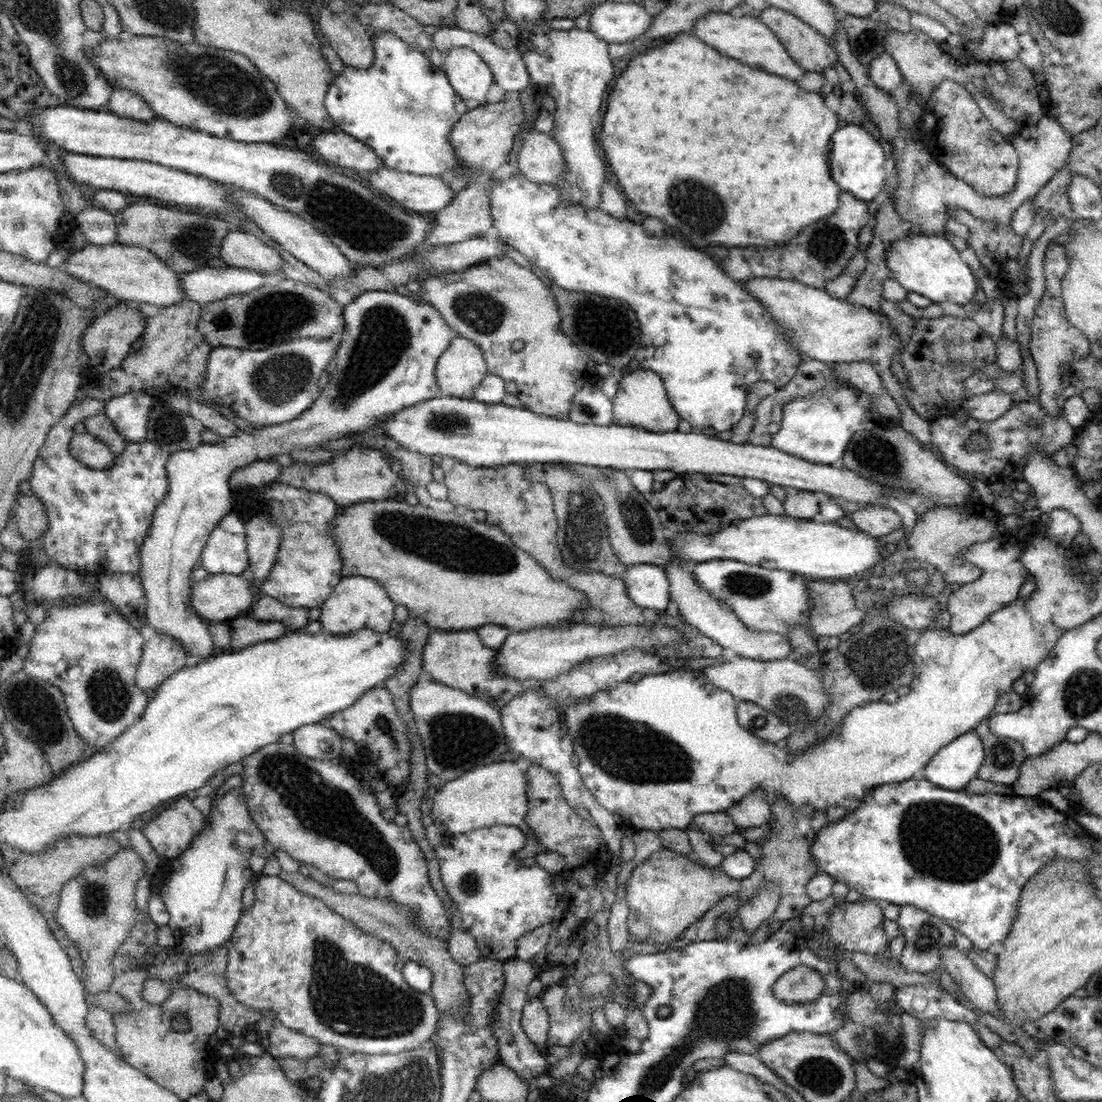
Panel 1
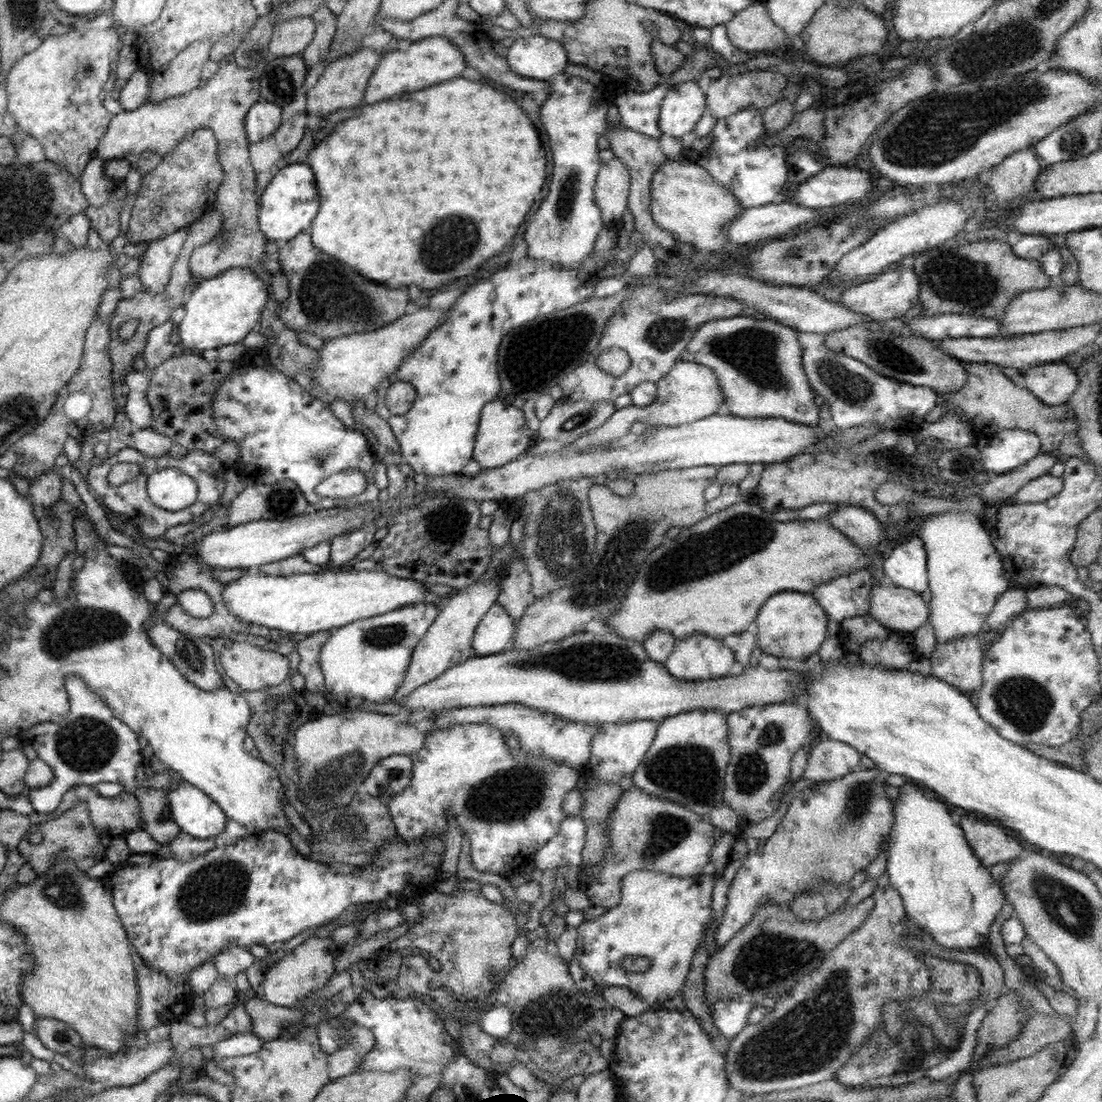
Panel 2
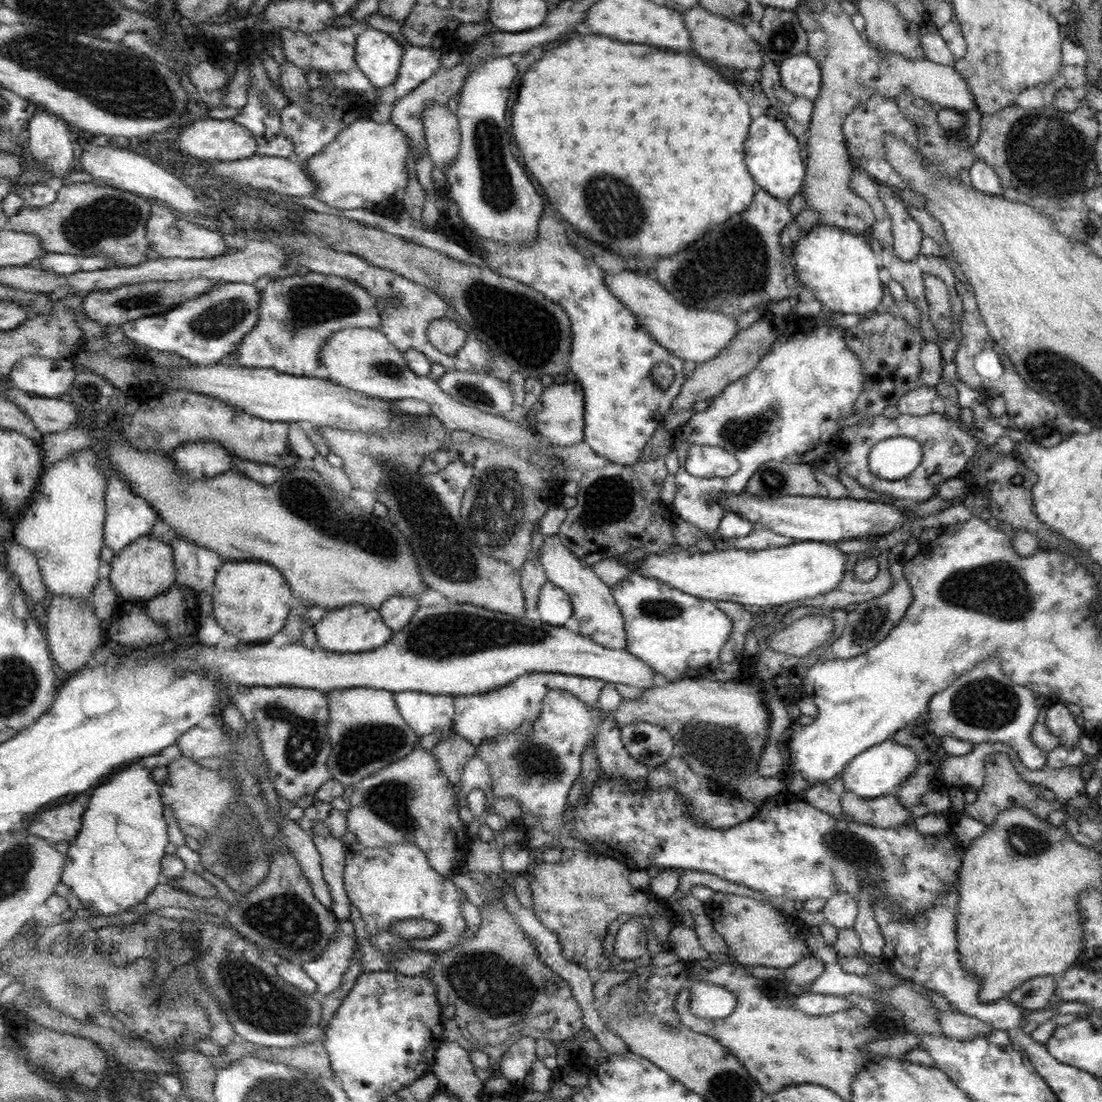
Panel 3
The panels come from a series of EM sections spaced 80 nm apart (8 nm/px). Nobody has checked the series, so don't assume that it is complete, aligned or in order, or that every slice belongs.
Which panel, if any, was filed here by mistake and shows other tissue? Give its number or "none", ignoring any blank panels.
none

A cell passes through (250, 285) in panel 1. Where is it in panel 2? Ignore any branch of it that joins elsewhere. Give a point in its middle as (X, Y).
(945, 326)

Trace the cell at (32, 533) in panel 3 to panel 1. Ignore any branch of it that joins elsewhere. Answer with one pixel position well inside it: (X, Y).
(390, 358)

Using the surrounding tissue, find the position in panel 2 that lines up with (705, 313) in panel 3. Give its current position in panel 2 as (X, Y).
(360, 341)

